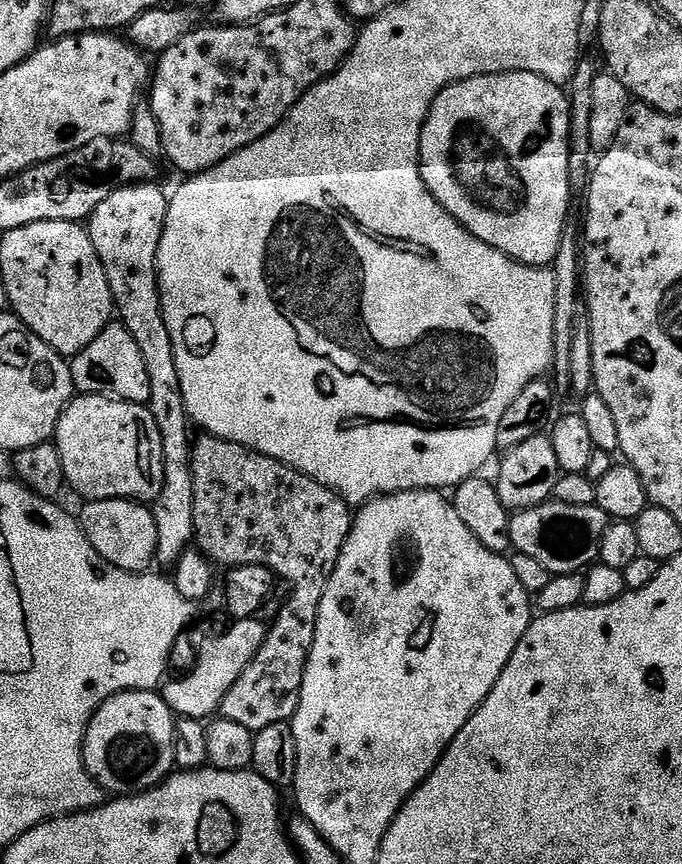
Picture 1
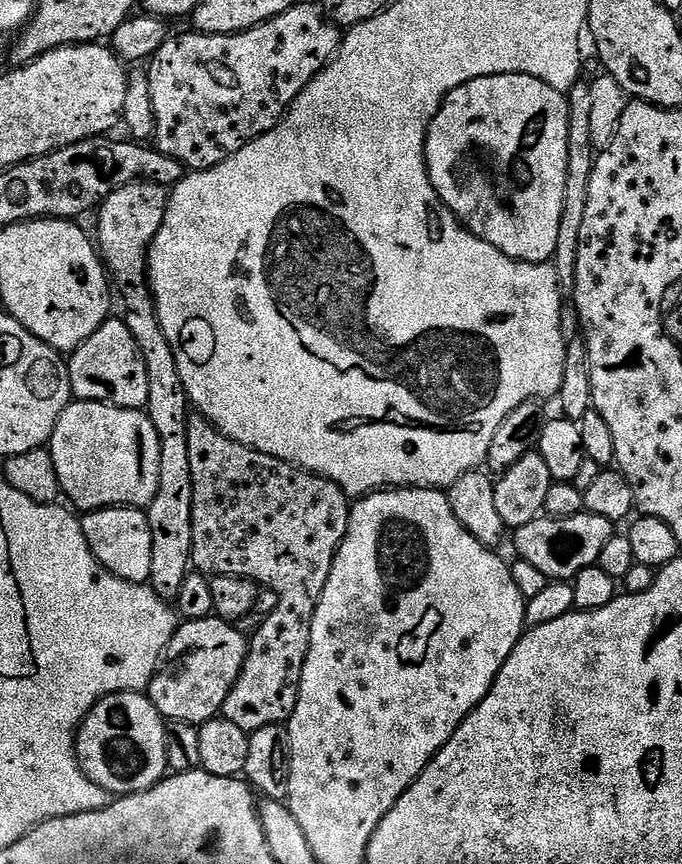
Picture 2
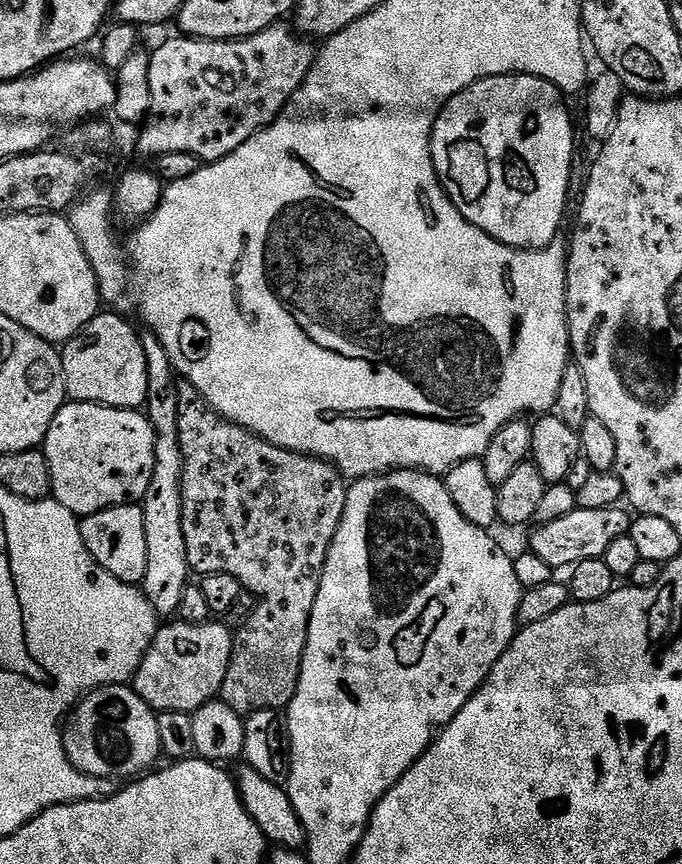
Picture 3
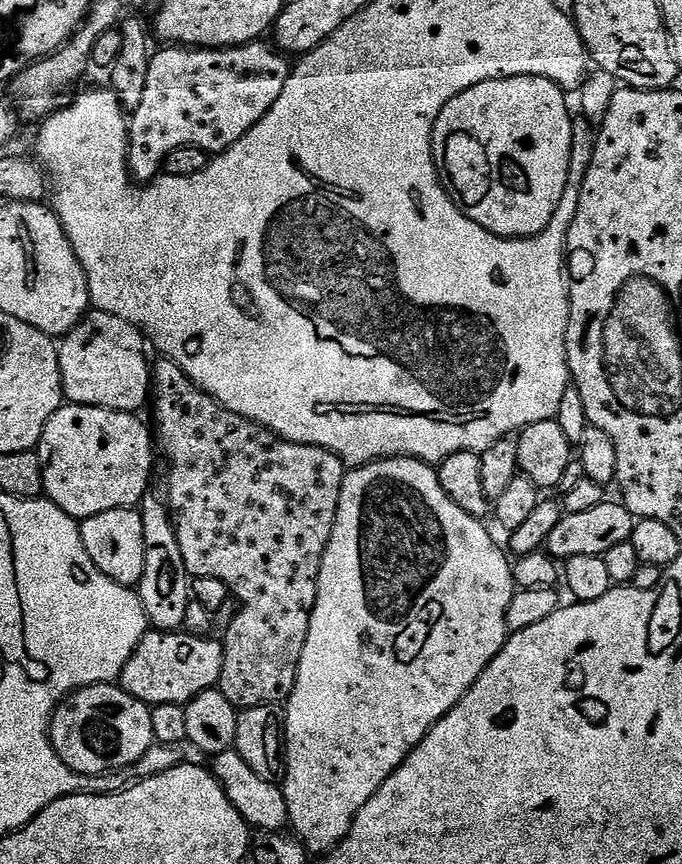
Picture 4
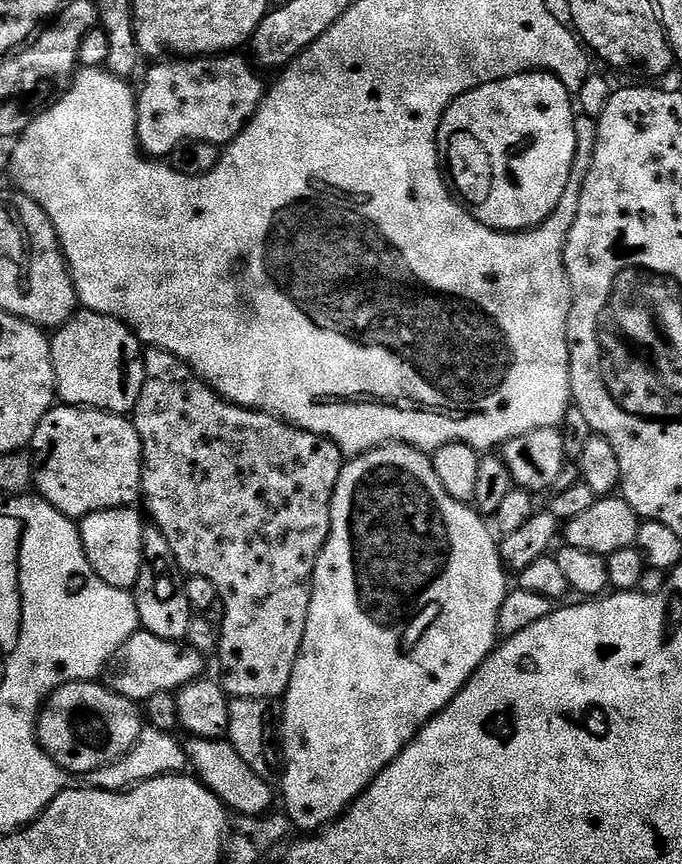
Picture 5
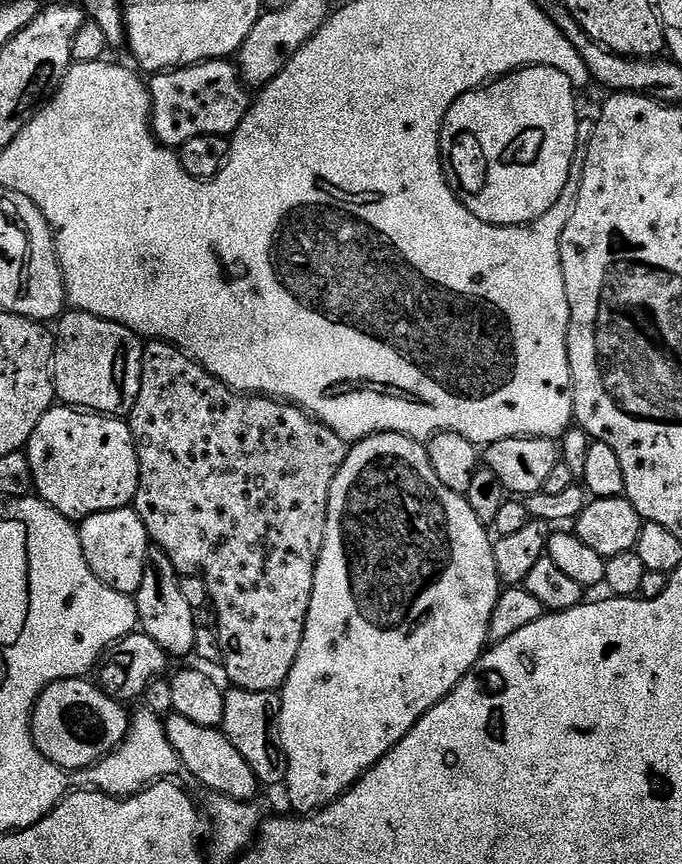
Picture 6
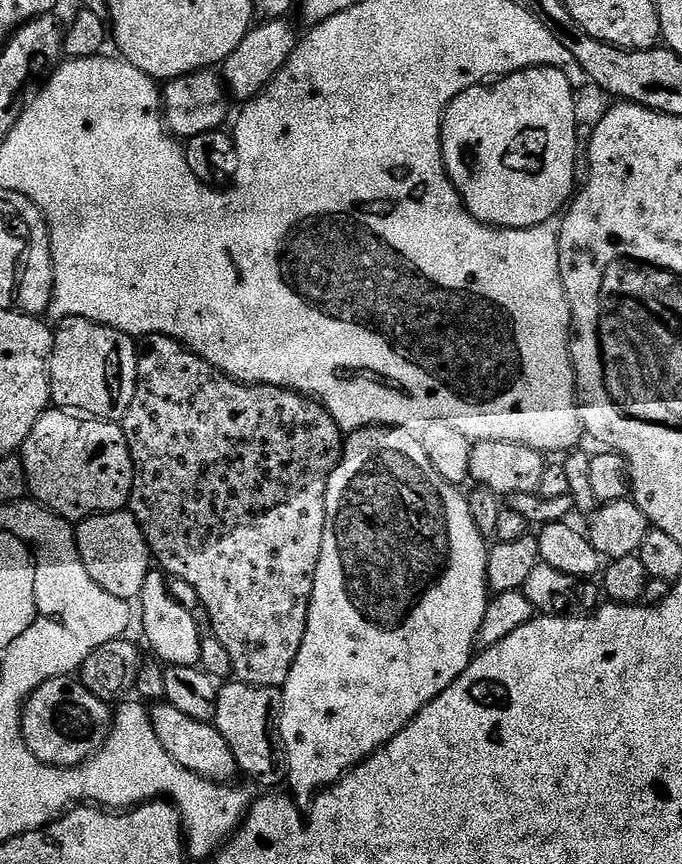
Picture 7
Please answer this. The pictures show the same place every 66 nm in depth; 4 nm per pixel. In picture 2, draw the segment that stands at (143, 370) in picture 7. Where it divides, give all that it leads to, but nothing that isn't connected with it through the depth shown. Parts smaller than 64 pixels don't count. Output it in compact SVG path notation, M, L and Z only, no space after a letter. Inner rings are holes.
M199 414L193 415L188 421L188 445L190 478L194 486L192 568L217 576L244 576L265 589L273 588L276 591L276 605L261 622L260 629L251 633L244 665L230 694L226 694L222 709L225 719L242 726L244 732L251 734L262 726L287 721L296 708L302 666L306 666L306 654L310 650L310 626L314 622L314 610L318 610L322 590L326 590L326 578L330 578L334 558L346 538L350 497L325 476L303 471L284 460L223 436L209 420Z

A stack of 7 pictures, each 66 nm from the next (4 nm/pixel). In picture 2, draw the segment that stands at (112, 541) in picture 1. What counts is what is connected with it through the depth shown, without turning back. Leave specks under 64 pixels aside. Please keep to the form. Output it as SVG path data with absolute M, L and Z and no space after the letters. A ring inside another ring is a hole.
M99 508L97 512L89 512L80 520L82 530L86 534L86 542L98 558L98 562L106 570L110 570L118 578L135 584L148 584L151 581L150 561L154 551L154 542L150 538L150 522L147 511L138 508Z

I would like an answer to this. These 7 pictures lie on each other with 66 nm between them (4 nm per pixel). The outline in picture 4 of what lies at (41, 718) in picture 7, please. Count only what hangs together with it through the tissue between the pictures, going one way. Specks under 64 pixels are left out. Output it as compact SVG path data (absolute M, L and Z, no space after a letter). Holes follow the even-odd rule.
M115 683L110 684L92 684L89 688L77 688L75 692L69 692L68 697L52 712L52 724L48 728L48 737L52 740L52 749L58 754L58 758L62 758L62 762L66 762L66 766L70 766L72 772L76 772L80 776L107 776L109 774L120 774L125 770L131 769L142 759L143 755L154 745L152 738L152 727L150 726L150 718L152 717L152 708L147 704L143 704L141 700L136 700L131 694L125 692L123 688Z

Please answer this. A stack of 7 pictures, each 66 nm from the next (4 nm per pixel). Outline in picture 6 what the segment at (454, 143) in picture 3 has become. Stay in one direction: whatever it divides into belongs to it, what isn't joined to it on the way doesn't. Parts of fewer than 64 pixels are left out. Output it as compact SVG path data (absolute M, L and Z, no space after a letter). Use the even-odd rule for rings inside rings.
M529 66L509 72L507 76L502 76L499 80L493 80L485 84L483 88L470 90L453 102L444 119L444 125L440 128L440 160L444 164L444 173L449 186L458 199L467 206L470 214L474 214L484 224L499 224L501 229L508 230L513 226L533 224L535 220L541 220L556 205L562 190L566 190L566 182L570 178L570 162L574 162L576 139L582 131L582 124L576 117L576 97L578 97L578 92L575 88L572 88L570 78L558 69Z

